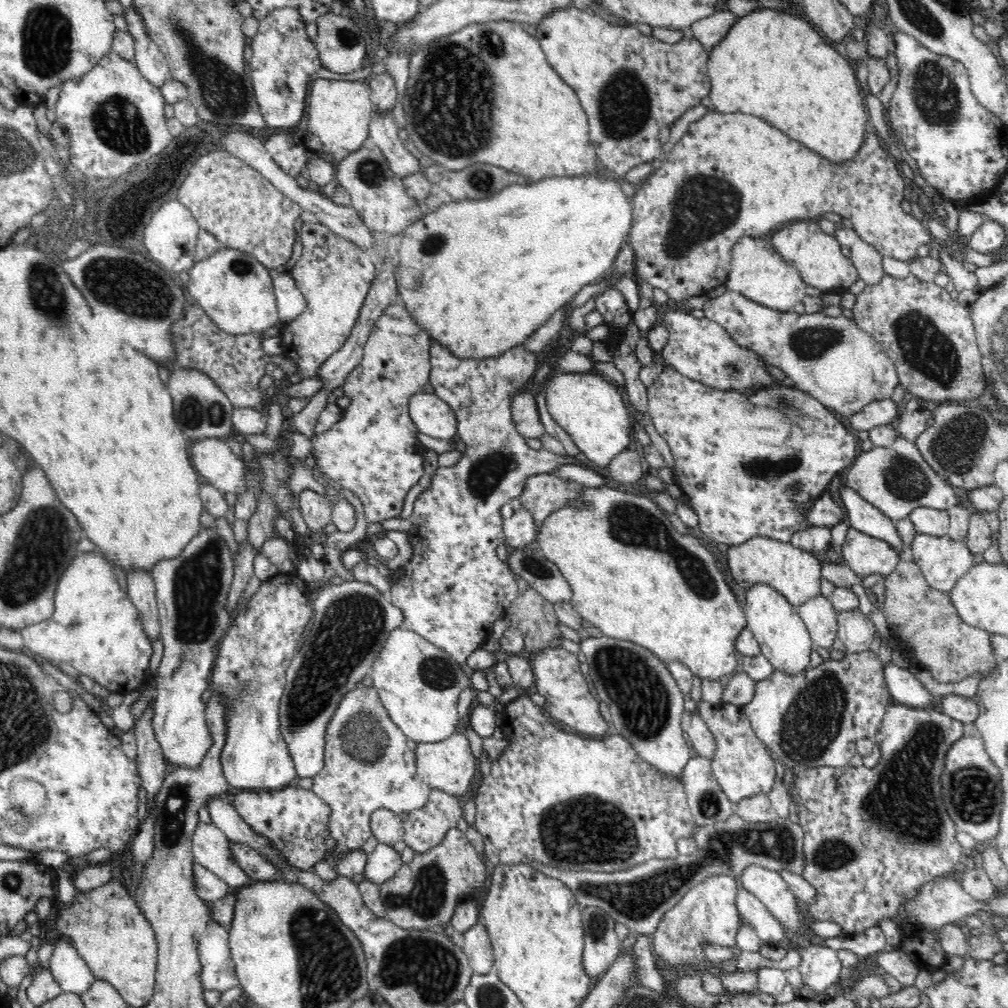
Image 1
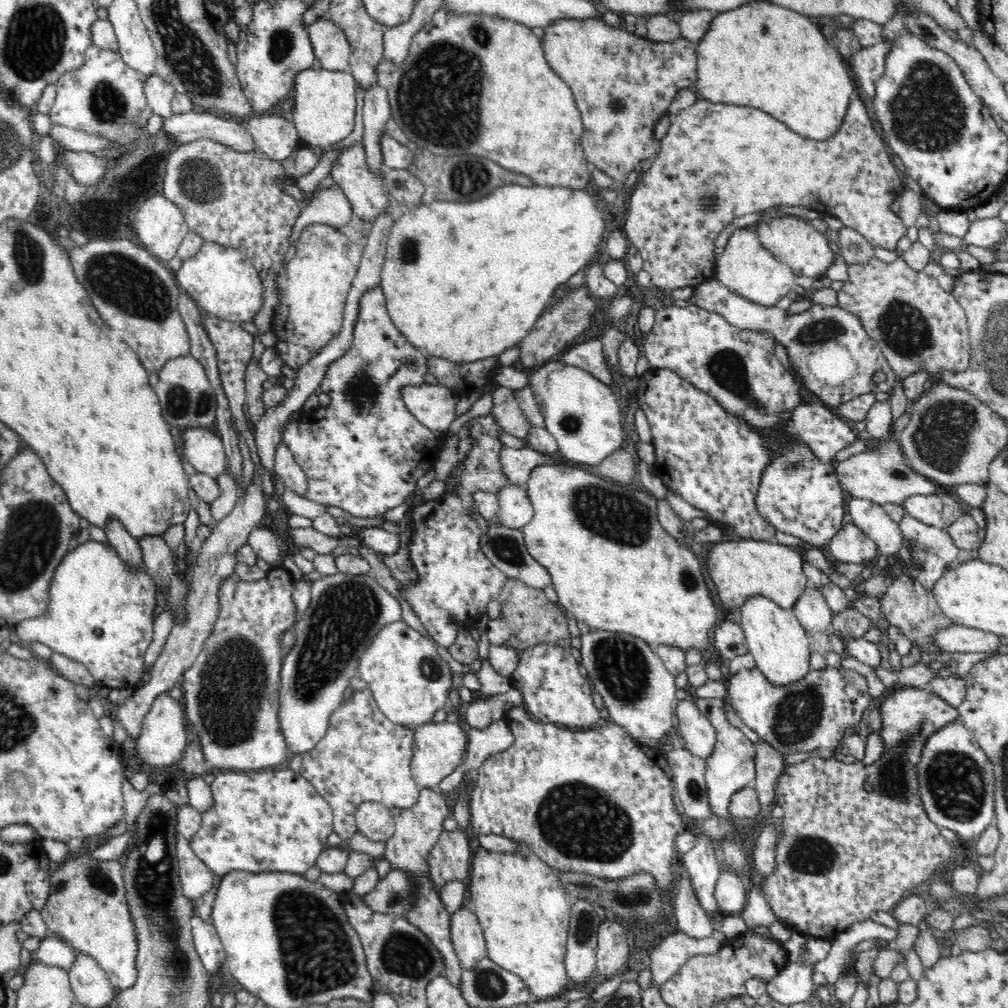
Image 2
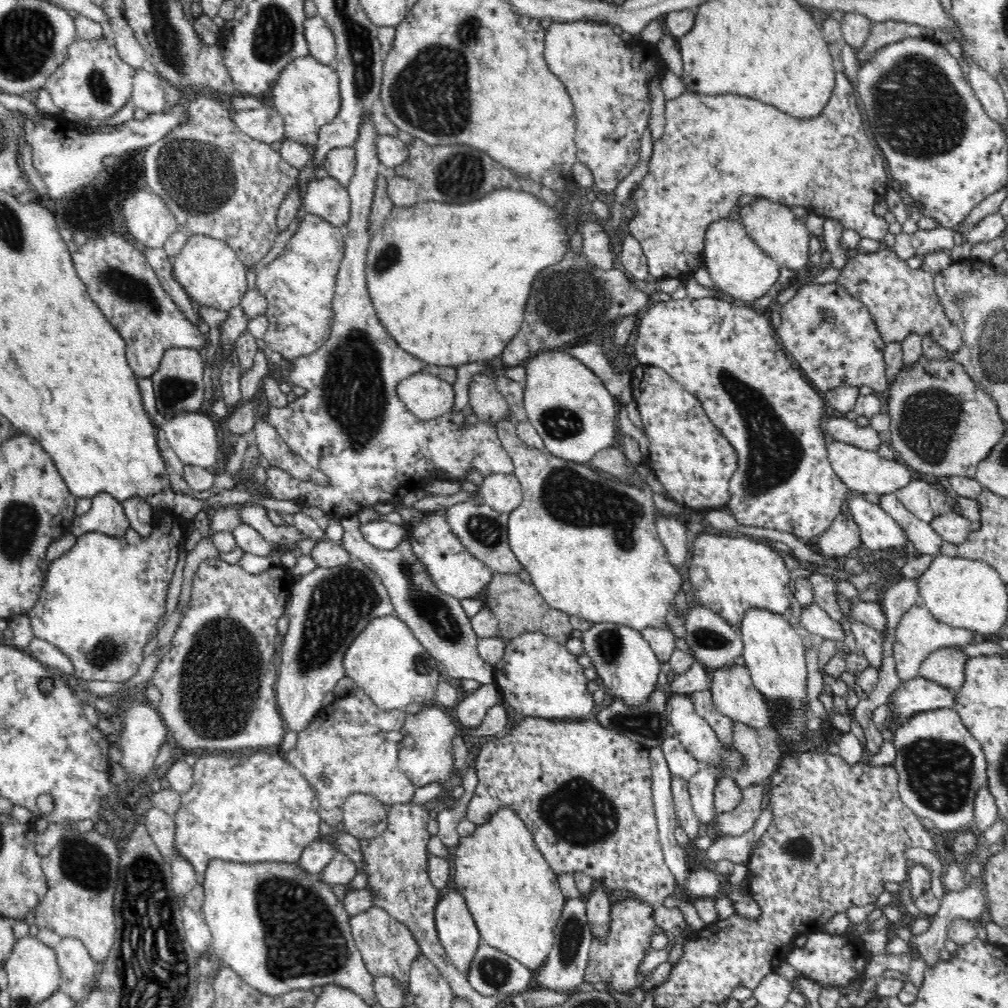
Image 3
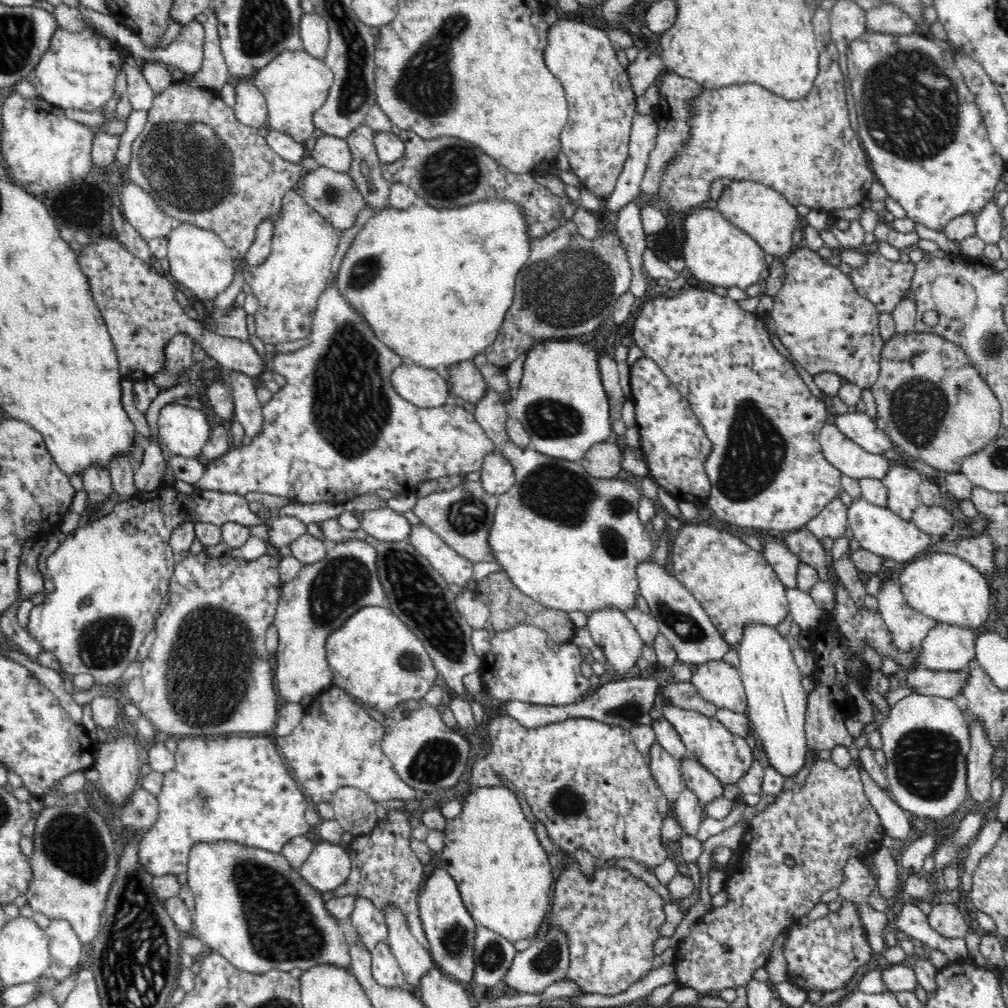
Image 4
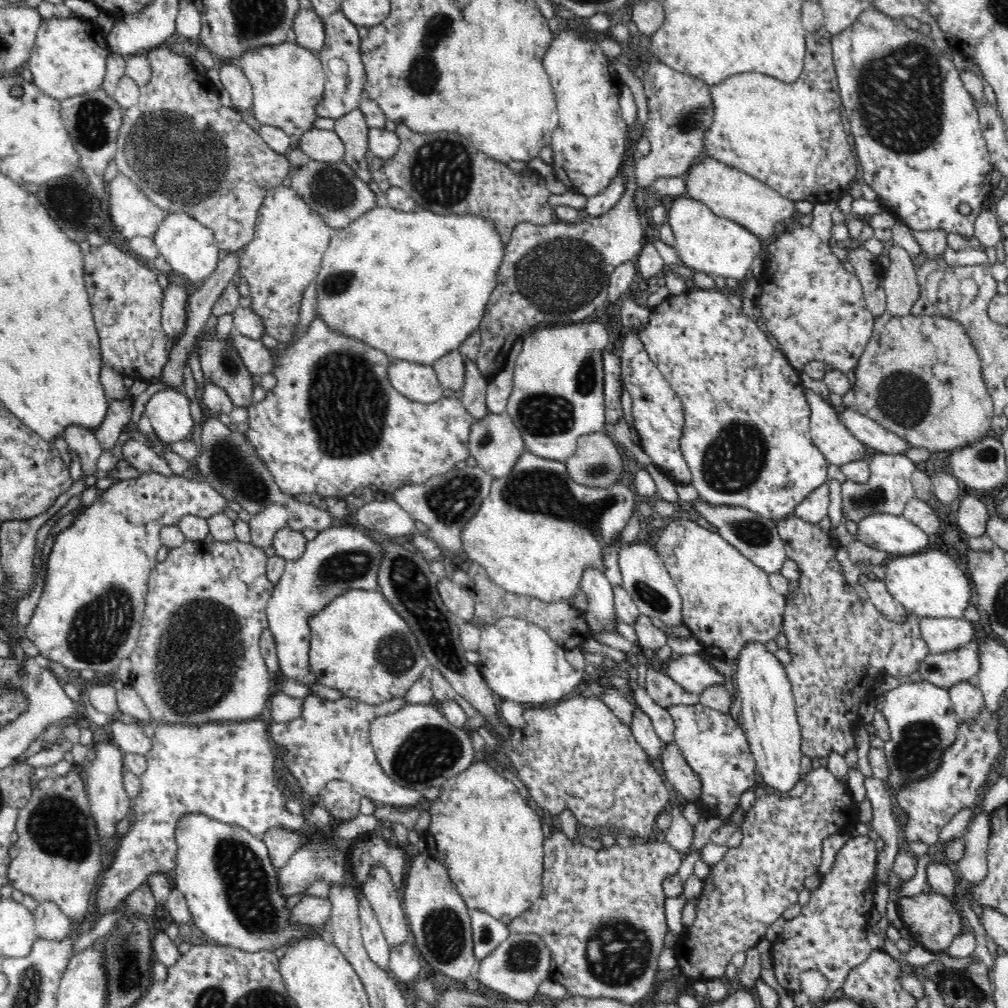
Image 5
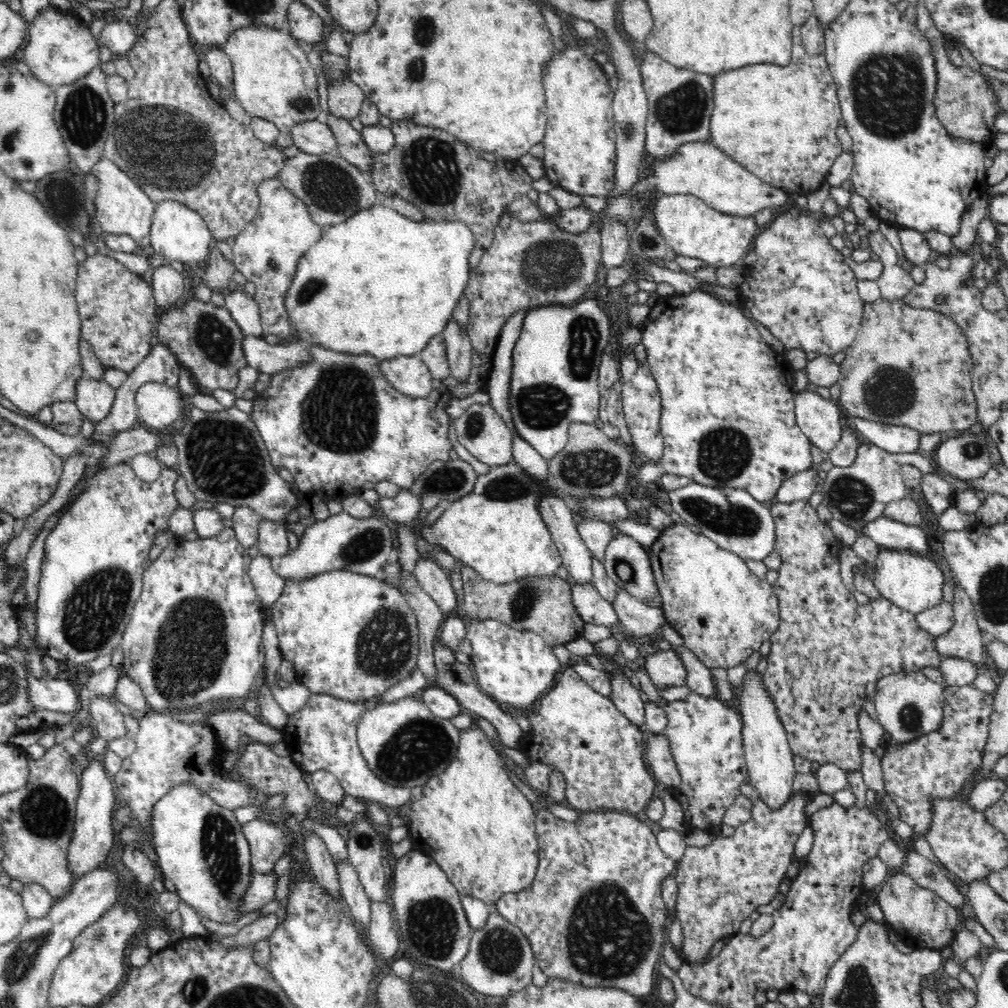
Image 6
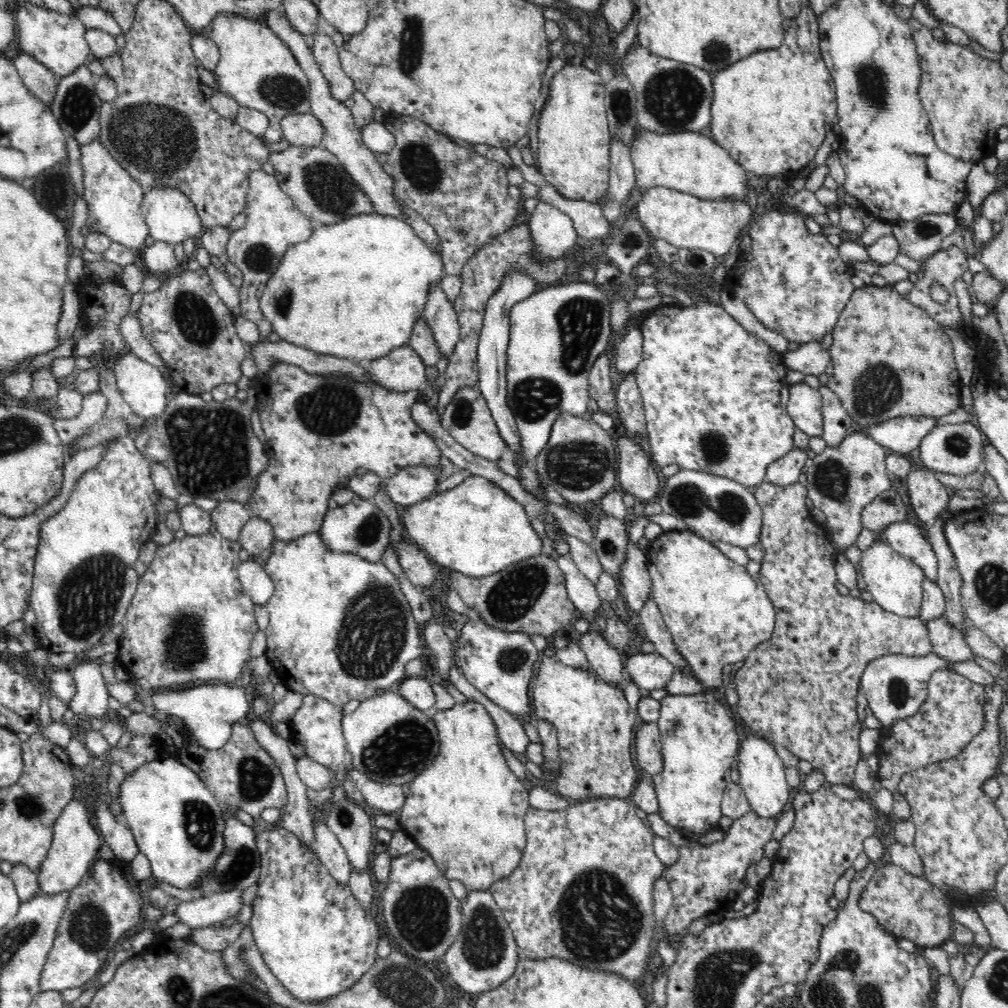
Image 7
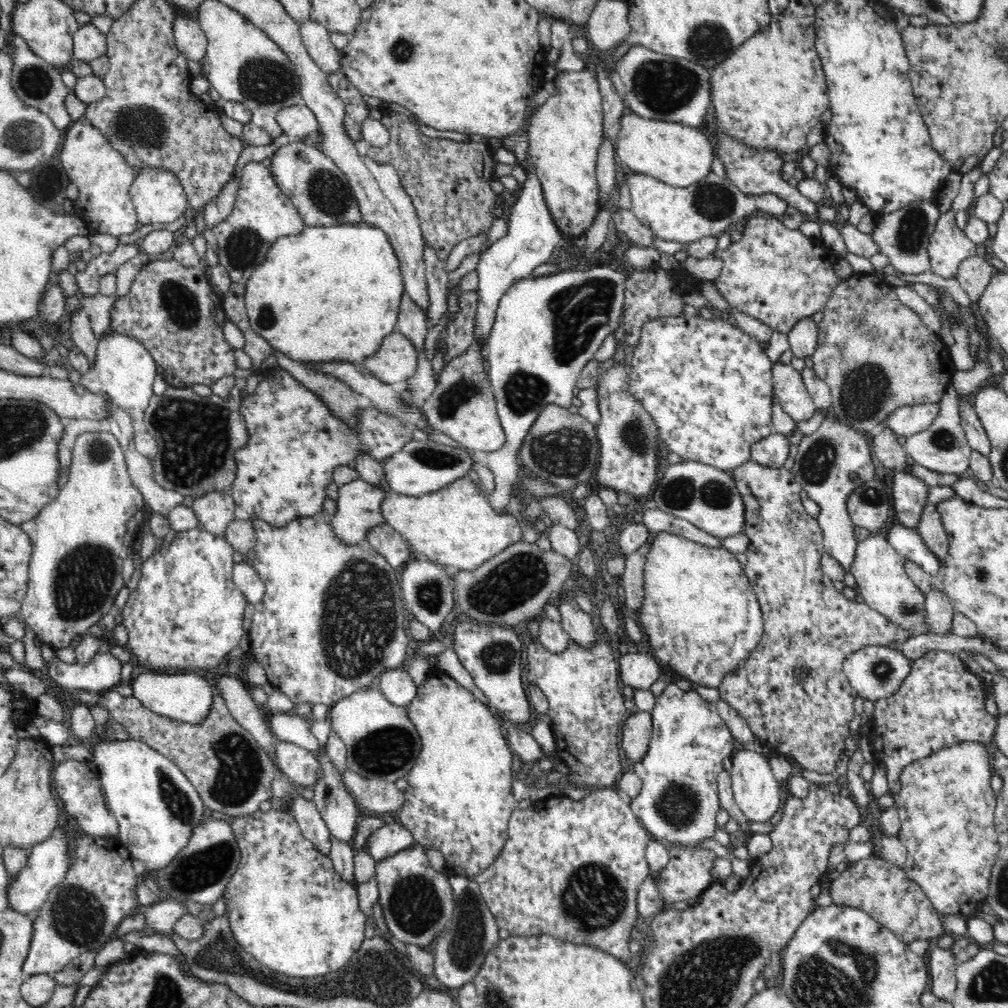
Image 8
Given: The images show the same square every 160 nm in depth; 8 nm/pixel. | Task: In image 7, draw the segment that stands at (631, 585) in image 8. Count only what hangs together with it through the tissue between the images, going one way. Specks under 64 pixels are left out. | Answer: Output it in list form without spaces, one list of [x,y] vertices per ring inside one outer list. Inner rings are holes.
[[[652,593],[648,596],[648,600],[644,602],[644,608],[638,614],[645,639],[650,640],[654,644],[655,650],[664,658],[667,658],[676,670],[689,672],[688,661],[684,661],[682,655],[676,651],[674,639],[672,639],[670,631],[664,624],[658,605],[652,599]]]

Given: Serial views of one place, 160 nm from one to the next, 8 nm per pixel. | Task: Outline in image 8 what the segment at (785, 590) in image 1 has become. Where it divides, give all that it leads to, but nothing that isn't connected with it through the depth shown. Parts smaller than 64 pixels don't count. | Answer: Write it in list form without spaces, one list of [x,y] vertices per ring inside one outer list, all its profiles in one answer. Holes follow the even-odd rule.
[[[669,532],[656,533],[644,564],[642,587],[644,600],[635,622],[648,635],[652,656],[694,685],[718,688],[722,679],[750,656],[750,652],[763,637],[764,617],[758,599],[752,592],[743,566],[736,560],[735,554],[724,546],[708,548],[687,540],[684,536]]]

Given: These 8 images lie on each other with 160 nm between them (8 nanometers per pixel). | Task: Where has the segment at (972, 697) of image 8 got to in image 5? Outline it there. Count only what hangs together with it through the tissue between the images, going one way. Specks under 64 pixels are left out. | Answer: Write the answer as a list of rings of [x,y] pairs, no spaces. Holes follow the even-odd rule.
[[[982,708],[982,712],[972,720],[958,720],[958,737],[955,744],[944,752],[941,766],[926,779],[915,781],[910,785],[905,785],[896,791],[892,791],[894,802],[899,810],[903,811],[901,816],[902,824],[904,824],[904,834],[907,840],[921,840],[924,844],[931,847],[940,842],[939,832],[942,826],[950,823],[958,812],[963,809],[974,809],[975,802],[978,800],[978,789],[981,788],[997,758],[1000,748],[1000,738],[998,738],[998,721],[997,714],[990,714],[987,708]]]

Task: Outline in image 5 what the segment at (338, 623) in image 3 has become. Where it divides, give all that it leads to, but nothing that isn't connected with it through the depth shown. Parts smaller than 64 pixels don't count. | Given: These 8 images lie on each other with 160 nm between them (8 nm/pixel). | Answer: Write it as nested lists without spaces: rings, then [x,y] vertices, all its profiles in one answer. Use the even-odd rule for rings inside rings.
[[[345,521],[319,532],[315,540],[307,542],[304,554],[298,560],[287,560],[265,610],[270,632],[275,638],[278,672],[283,678],[298,680],[305,686],[317,682],[308,661],[310,616],[316,616],[334,598],[346,594],[348,590],[379,590],[377,576],[386,539],[375,535],[370,538]]]

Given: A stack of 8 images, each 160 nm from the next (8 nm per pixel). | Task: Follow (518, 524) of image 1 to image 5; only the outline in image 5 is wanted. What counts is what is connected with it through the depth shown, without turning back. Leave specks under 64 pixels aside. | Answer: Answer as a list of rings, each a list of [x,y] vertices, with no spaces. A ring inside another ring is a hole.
[[[507,412],[486,414],[482,420],[474,420],[474,424],[470,426],[470,438],[468,438],[470,454],[477,460],[477,466],[493,480],[509,476],[514,464],[524,453],[524,445],[518,427]]]

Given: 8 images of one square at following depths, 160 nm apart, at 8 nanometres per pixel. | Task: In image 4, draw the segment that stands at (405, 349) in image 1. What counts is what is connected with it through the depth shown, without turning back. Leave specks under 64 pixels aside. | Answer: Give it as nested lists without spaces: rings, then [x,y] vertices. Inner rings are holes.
[[[336,279],[327,290],[320,296],[317,303],[316,312],[314,312],[313,330],[309,336],[310,343],[307,346],[299,348],[291,353],[276,353],[274,357],[273,372],[281,374],[286,378],[287,383],[279,392],[273,394],[273,398],[263,405],[262,408],[262,432],[254,436],[249,445],[241,449],[231,447],[230,450],[218,459],[209,460],[205,463],[204,474],[198,482],[192,486],[196,490],[206,489],[220,491],[223,493],[238,494],[246,496],[248,492],[264,492],[264,494],[276,494],[300,502],[300,504],[316,504],[316,502],[326,502],[326,504],[342,504],[350,497],[358,494],[376,494],[380,488],[391,490],[398,494],[415,492],[417,484],[426,482],[426,480],[436,480],[442,476],[454,476],[454,474],[467,475],[469,472],[481,472],[484,458],[494,450],[495,444],[489,439],[486,431],[478,424],[474,414],[464,410],[460,406],[445,405],[443,408],[424,409],[418,408],[414,404],[403,400],[392,386],[390,376],[392,372],[402,366],[404,358],[398,357],[390,347],[381,342],[372,331],[370,324],[363,318],[350,302],[341,294],[337,288]]]

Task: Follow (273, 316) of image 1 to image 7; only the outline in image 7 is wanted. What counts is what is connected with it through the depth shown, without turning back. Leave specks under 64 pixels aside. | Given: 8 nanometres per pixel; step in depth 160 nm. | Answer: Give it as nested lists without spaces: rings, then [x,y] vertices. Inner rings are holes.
[[[150,188],[144,190],[144,198],[140,204],[140,210],[144,213],[149,234],[154,240],[165,242],[166,244],[182,244],[184,240],[195,240],[202,236],[204,226],[201,223],[194,203],[177,188]]]

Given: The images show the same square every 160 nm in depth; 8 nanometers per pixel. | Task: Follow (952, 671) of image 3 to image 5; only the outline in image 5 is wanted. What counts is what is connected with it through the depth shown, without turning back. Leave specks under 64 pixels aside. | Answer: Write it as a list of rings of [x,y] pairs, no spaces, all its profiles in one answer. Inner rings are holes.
[[[919,617],[919,627],[929,654],[958,650],[975,638],[972,623],[964,618]]]

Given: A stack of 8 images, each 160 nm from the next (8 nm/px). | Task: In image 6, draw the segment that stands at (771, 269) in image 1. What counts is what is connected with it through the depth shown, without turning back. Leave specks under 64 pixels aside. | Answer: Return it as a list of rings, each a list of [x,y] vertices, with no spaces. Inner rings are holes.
[[[661,193],[652,211],[656,228],[676,255],[700,259],[716,268],[731,268],[741,263],[760,231],[754,217],[722,213],[694,195]]]

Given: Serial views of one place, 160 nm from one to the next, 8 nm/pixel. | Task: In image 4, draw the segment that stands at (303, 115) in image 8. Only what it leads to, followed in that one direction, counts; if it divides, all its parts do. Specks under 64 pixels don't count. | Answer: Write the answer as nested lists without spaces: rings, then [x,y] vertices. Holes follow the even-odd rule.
[[[324,134],[316,140],[311,154],[320,166],[336,172],[350,173],[352,153],[345,139]]]

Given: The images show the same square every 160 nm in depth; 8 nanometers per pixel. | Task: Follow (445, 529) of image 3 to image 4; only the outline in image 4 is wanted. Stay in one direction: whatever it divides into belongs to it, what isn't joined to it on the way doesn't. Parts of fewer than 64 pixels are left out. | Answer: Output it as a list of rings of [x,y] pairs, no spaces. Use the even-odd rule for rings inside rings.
[[[424,523],[411,525],[408,542],[442,575],[448,584],[465,588],[474,574],[473,562],[458,555],[434,529]]]

